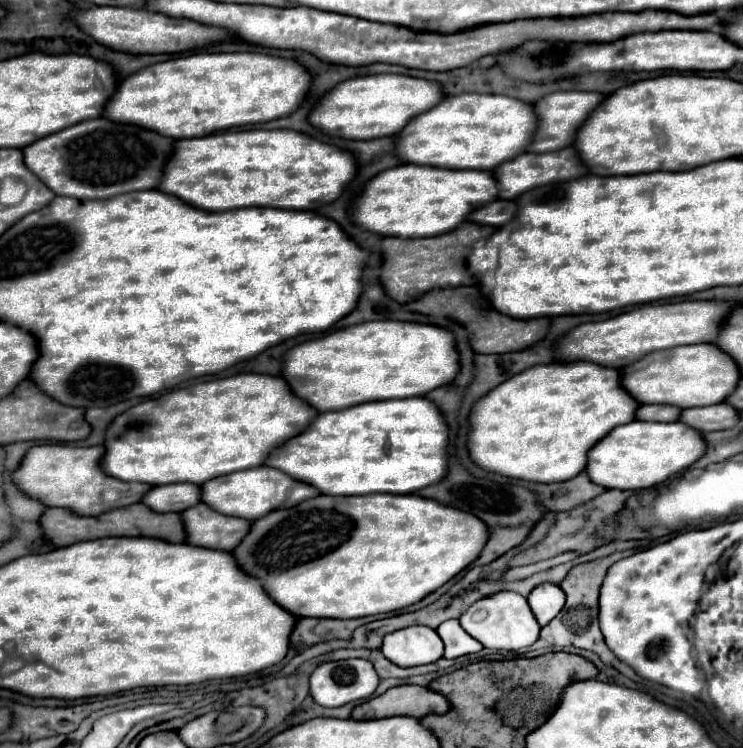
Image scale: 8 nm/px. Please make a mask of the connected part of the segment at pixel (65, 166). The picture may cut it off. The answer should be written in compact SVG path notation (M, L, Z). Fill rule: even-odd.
M95 118L49 134L25 146L21 152L25 166L53 194L97 200L155 188L161 178L161 166L165 158L169 158L171 144L173 140L161 138L161 134L149 134L149 130L137 130L137 126L117 126L117 122Z

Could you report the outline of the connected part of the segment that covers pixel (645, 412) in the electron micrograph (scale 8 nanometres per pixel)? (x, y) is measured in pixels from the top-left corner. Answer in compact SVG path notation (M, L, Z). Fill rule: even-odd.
M639 406L635 412L635 420L643 422L673 422L677 420L677 410L675 406Z

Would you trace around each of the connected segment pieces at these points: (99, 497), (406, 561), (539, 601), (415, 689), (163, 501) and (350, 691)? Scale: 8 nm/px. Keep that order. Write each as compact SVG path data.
M67 444L33 446L25 452L19 468L13 472L13 484L29 498L49 508L67 508L77 516L97 516L113 508L123 508L139 502L151 488L141 482L123 482L103 474L101 470L103 446L79 448Z
M319 494L315 498L309 498L293 508L273 510L265 518L259 518L251 524L249 534L239 542L239 546L233 548L233 558L237 566L251 578L255 578L263 590L269 594L269 598L279 604L283 610L293 614L295 618L341 618L341 616L373 616L373 614L385 614L393 610L401 610L405 606L411 606L425 598L427 594L441 588L445 582L449 582L453 576L457 576L463 568L467 568L483 550L487 538L485 538L485 526L477 522L477 516L453 510L451 506L441 506L439 502L429 502L427 498L409 494L409 496L393 496L393 494L369 494L369 496L325 496Z
M541 584L529 594L529 606L541 626L549 624L565 604L565 592L557 584Z
M403 684L389 688L385 694L359 704L353 710L353 718L355 720L375 720L385 716L423 718L427 714L445 714L449 706L451 704L447 702L447 698L431 688Z
M167 484L167 486L153 486L143 498L149 510L165 514L165 512L183 512L191 506L199 504L199 486L195 484Z
M339 660L315 668L311 674L311 696L327 708L345 706L369 698L379 684L379 676L369 660Z

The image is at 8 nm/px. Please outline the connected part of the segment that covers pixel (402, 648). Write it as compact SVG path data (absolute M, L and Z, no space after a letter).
M409 626L387 634L381 652L393 664L409 668L437 662L443 656L443 642L433 628Z

